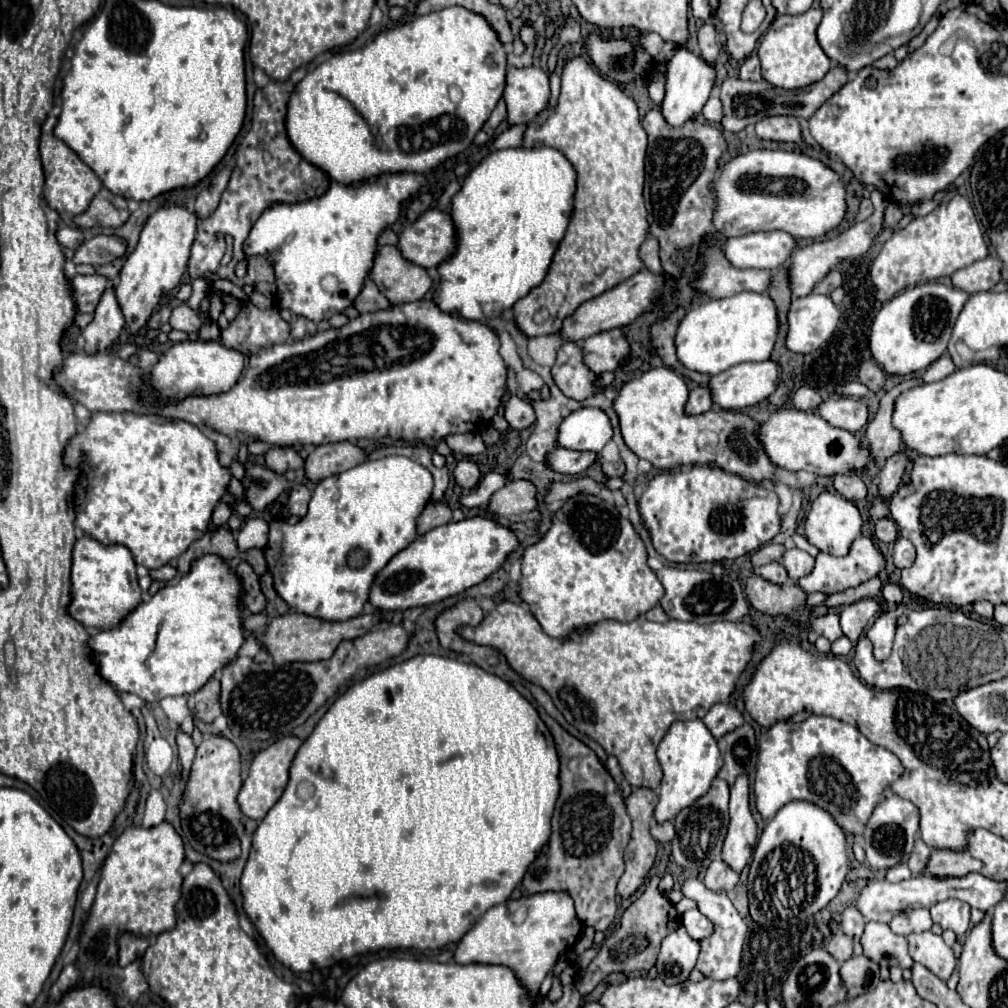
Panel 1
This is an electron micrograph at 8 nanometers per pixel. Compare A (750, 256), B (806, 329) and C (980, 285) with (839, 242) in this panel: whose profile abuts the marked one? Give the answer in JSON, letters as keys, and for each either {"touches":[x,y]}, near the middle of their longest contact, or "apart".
{"A":{"touches":[791,252]},"B":{"touches":[802,297]},"C":"apart"}

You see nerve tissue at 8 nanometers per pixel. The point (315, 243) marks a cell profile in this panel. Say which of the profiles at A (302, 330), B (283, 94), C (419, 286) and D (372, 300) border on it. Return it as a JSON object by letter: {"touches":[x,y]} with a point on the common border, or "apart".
{"A":{"touches":[308,319]},"B":{"touches":[259,217]},"C":{"touches":[372,262]},"D":{"touches":[360,289]}}

